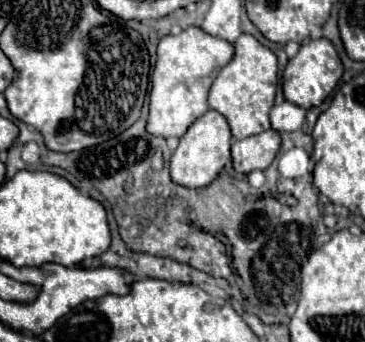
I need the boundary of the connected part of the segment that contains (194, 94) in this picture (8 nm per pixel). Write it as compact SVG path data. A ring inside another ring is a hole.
M191 25L179 35L167 35L157 47L157 65L151 75L151 95L149 95L149 121L147 131L157 137L181 137L189 125L209 111L207 93L215 81L221 67L225 67L233 55L235 47L227 39L213 37L201 27Z

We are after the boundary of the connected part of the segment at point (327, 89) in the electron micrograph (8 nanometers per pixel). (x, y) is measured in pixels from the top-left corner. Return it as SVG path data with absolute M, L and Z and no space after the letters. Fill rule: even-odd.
M325 37L321 39L311 39L307 43L301 45L299 53L289 59L285 71L283 71L283 93L285 93L285 99L299 105L299 107L305 107L305 109L311 109L311 107L319 107L335 89L335 85L339 83L343 75L343 63L333 47L333 43Z

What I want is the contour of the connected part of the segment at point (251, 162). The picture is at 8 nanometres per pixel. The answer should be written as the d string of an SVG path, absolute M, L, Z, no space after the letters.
M273 129L263 131L259 135L251 135L241 141L233 141L231 145L233 167L237 173L243 173L243 175L255 169L263 171L275 159L279 147L281 147L281 137Z

